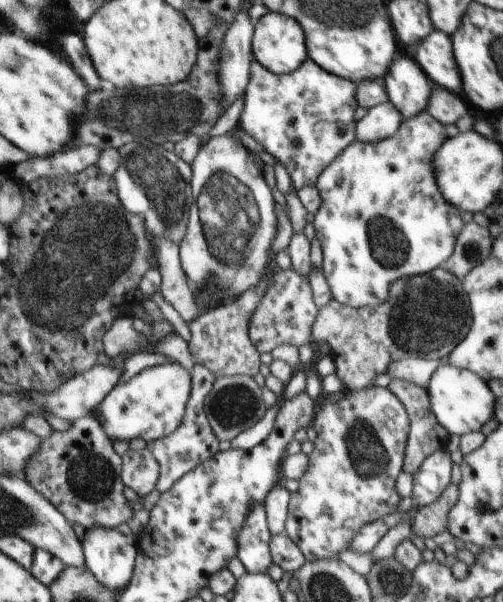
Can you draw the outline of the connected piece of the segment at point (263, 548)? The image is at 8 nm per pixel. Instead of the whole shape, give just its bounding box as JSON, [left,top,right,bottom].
[237,507,273,573]

